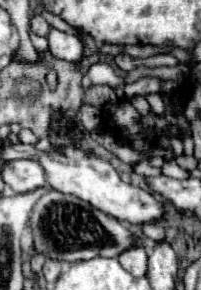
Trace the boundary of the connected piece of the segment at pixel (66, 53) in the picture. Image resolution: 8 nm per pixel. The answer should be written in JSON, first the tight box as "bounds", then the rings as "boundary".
{"bounds":[48,28,82,62],"boundary":[[[52,28],[48,34],[48,44],[50,44],[48,50],[54,58],[68,62],[78,62],[82,58],[82,42],[76,36]]]}

